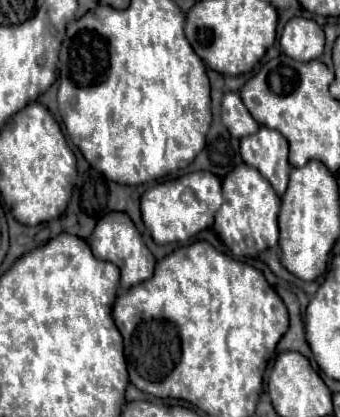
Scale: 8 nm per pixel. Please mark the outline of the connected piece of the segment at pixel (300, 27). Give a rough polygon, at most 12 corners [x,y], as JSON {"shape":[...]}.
{"shape":[[292,17],[280,45],[296,61],[324,51],[324,31],[312,19]]}

